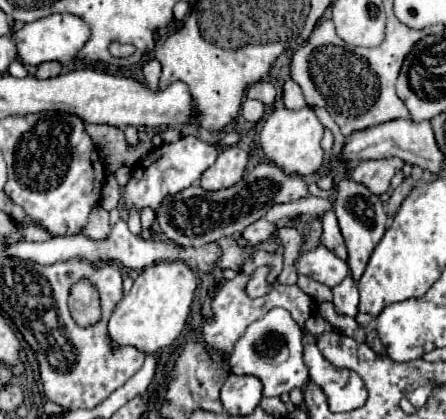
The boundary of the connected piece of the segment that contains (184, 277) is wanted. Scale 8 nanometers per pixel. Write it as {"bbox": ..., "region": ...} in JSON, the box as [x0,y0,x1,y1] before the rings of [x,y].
{"bbox":[108,261,196,353],"region":[[[160,261],[146,267],[130,293],[120,301],[108,321],[108,333],[118,345],[134,345],[144,353],[156,353],[182,333],[196,291],[196,273],[184,261]]]}

